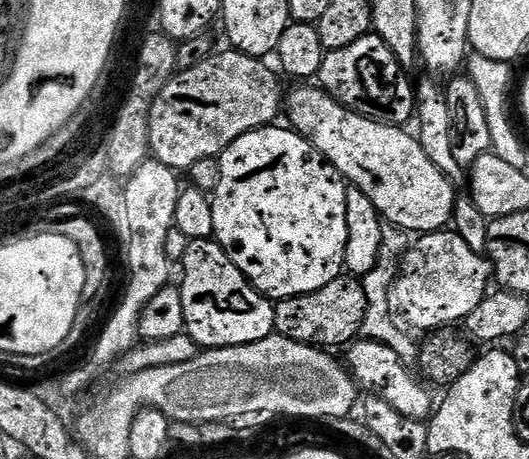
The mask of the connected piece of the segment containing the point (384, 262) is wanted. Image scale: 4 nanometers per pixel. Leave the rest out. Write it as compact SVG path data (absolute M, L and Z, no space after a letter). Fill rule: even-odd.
M388 220L381 221L381 248L378 251L377 263L373 267L373 271L369 271L361 279L362 289L365 291L366 297L366 315L365 322L362 324L360 336L366 341L379 342L388 346L390 350L397 353L408 367L414 366L418 360L418 344L405 333L407 332L396 321L394 313L389 307L389 299L391 298L391 289L395 285L395 281L399 275L399 266L404 255L411 246L411 237L404 229L399 229L395 225L389 223Z

